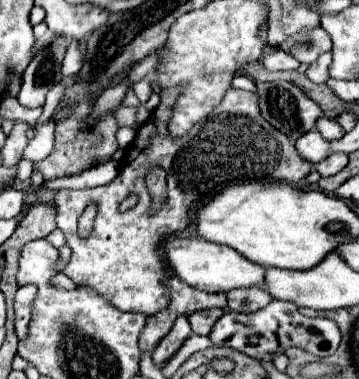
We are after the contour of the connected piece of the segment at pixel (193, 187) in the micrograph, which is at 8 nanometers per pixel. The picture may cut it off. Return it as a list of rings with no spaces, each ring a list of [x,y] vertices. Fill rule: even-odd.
[[[160,89],[160,105],[156,107],[156,111],[152,111],[150,119],[144,125],[140,125],[136,139],[126,149],[126,155],[120,163],[120,173],[108,185],[94,187],[94,189],[80,189],[80,191],[58,189],[54,193],[52,205],[56,209],[56,225],[58,225],[58,229],[62,229],[62,233],[66,235],[66,243],[72,249],[72,257],[64,269],[64,275],[68,275],[76,285],[92,287],[96,293],[100,293],[106,301],[110,301],[114,307],[118,307],[122,311],[136,311],[136,313],[144,313],[144,315],[154,315],[168,305],[168,293],[164,293],[166,289],[160,285],[160,279],[164,277],[164,271],[162,271],[164,263],[162,263],[158,245],[166,235],[182,231],[188,225],[188,211],[190,211],[194,201],[200,201],[204,197],[214,195],[224,183],[232,183],[232,181],[274,179],[274,181],[298,183],[314,167],[310,161],[304,161],[296,153],[294,143],[284,133],[280,133],[278,129],[268,125],[268,121],[264,121],[264,117],[260,115],[260,109],[258,109],[258,95],[248,93],[248,91],[238,91],[238,89],[228,89],[222,103],[208,117],[204,117],[200,123],[196,123],[188,135],[184,135],[180,139],[172,139],[166,131],[166,123],[170,119],[176,95],[178,95],[176,89]],[[152,163],[158,163],[160,167],[164,167],[164,171],[168,175],[166,177],[166,181],[168,181],[166,201],[154,215],[148,213],[150,203],[152,203],[152,195],[148,193],[146,183],[144,183],[144,175]],[[128,193],[138,193],[140,201],[136,207],[132,207],[128,211],[120,211],[118,209],[120,201]],[[90,201],[94,201],[98,205],[98,215],[94,219],[94,229],[92,229],[90,237],[80,241],[78,231],[76,231],[76,221],[78,221],[82,209]]]

